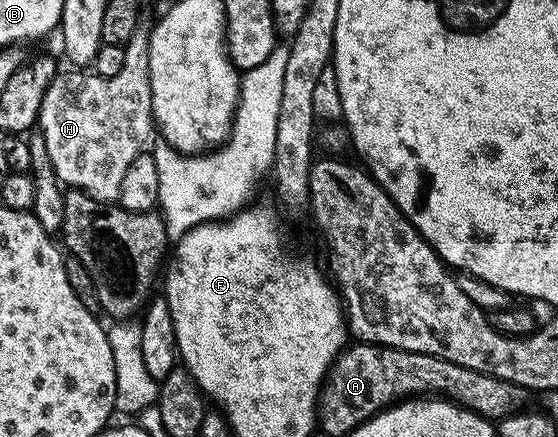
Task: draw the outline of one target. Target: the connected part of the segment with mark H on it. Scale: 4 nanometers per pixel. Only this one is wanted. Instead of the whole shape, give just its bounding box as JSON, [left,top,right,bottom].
[38,28,154,203]

